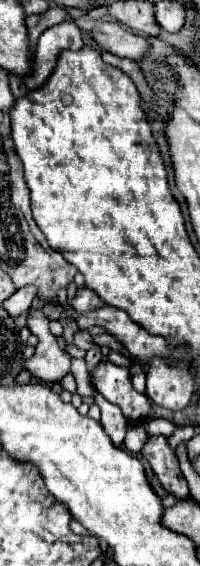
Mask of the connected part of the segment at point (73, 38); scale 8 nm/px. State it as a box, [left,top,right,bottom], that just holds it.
[24,23,84,89]

